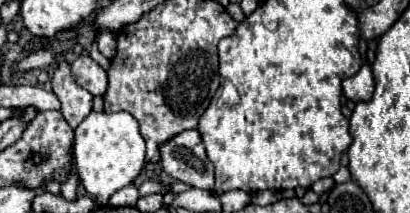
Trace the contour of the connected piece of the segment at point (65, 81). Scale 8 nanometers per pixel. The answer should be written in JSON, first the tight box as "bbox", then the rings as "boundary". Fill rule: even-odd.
{"bbox":[52,59,92,131],"boundary":[[[60,59],[56,73],[52,77],[52,91],[56,93],[56,97],[60,99],[60,113],[64,115],[64,119],[68,121],[68,125],[72,127],[72,131],[76,131],[76,127],[90,115],[92,111],[92,95],[88,91],[82,91],[82,87],[76,85],[70,63]]]}

